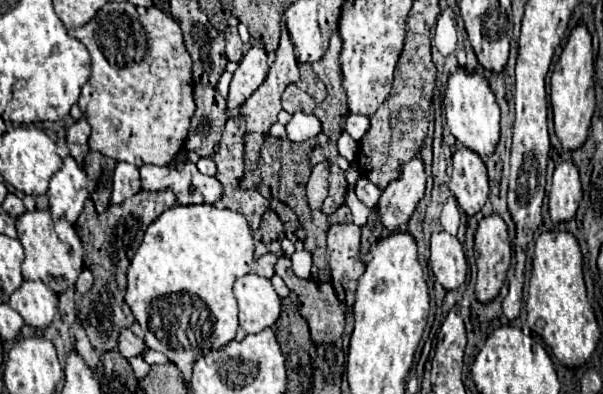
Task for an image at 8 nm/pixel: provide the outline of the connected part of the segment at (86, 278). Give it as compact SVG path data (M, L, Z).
M83 270L81 276L77 278L77 284L75 284L77 294L85 294L85 292L91 288L91 284L93 284L93 276L91 276L91 272L89 272L89 270Z

